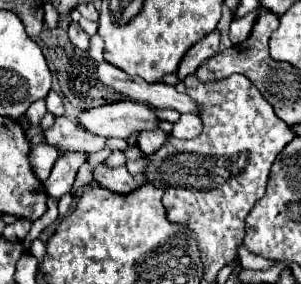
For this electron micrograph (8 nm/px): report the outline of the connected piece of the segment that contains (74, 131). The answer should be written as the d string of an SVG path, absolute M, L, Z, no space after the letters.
M55 117L55 125L45 131L45 139L59 151L85 151L85 153L103 151L107 143L107 139L101 139L101 135L87 135L87 131L83 131L77 123L69 121L67 117Z

